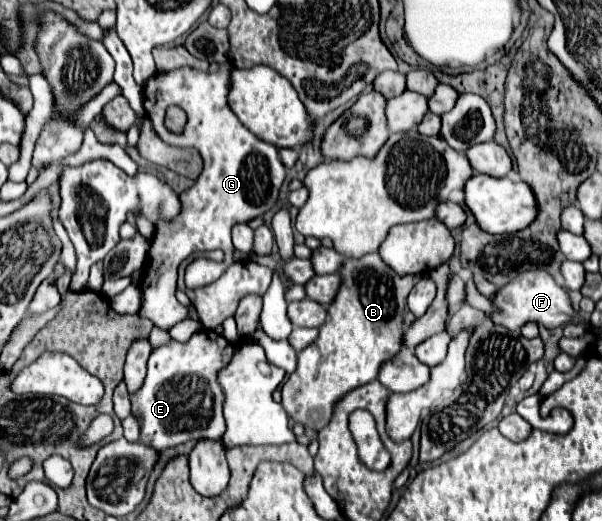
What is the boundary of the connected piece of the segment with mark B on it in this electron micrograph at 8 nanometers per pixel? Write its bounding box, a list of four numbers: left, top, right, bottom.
[282,251,428,431]

